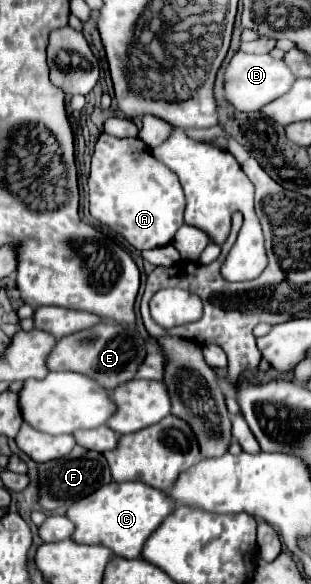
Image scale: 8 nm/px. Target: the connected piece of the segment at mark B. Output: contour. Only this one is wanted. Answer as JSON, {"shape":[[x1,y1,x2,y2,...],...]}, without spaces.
{"shape":[[237,52,225,68,223,92,225,92,227,102,233,108,237,108,241,112,255,112,255,110,261,110,267,102,289,92,293,82,295,82,295,76,291,74,291,70,287,68,287,64,283,60,275,60,269,54]]}

